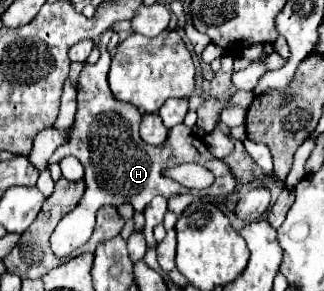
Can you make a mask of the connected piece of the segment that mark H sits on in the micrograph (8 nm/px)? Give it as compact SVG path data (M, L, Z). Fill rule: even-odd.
M111 27L104 32L100 39L100 59L96 65L86 65L80 73L78 79L78 111L76 111L76 121L74 121L74 129L68 135L68 141L64 145L60 145L54 155L50 157L50 163L58 163L62 157L72 155L76 157L82 165L84 165L84 185L86 191L82 195L82 201L78 203L76 209L72 209L54 229L52 237L50 237L50 247L52 253L58 259L66 259L70 257L70 253L82 245L88 243L92 231L94 231L94 215L100 207L104 205L122 205L122 203L130 203L134 207L134 211L144 211L144 207L156 197L156 195L164 195L164 197L172 197L178 193L190 193L196 197L226 197L234 191L236 181L228 169L226 163L222 163L220 159L216 159L206 143L184 123L176 125L174 129L170 129L170 139L160 145L148 145L140 139L138 127L140 127L140 113L138 109L134 109L134 105L126 105L118 99L114 99L114 95L110 93L108 87L108 67L110 67L110 53L106 49L108 43L114 33ZM180 163L198 163L206 169L210 169L214 173L214 183L204 189L204 191L196 191L196 189L188 189L182 187L180 183L176 183L174 179L170 179L164 171L168 167L180 165Z

